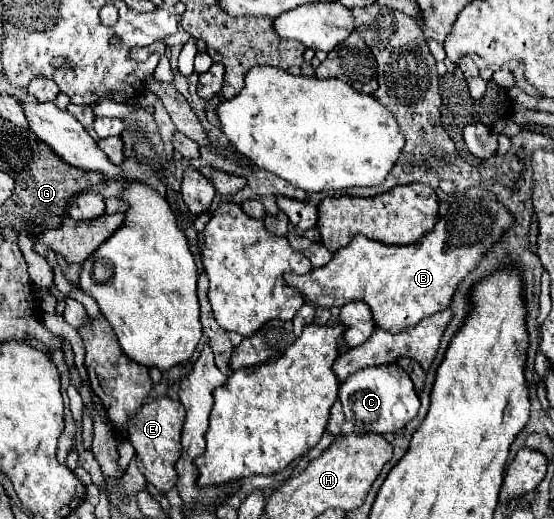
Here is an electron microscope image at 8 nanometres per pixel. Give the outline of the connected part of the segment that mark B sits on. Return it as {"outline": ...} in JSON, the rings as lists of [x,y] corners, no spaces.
{"outline":[[[471,187],[449,203],[447,215],[439,217],[435,227],[417,243],[385,245],[359,235],[345,249],[339,249],[325,267],[305,275],[285,273],[285,281],[297,287],[311,305],[331,309],[343,307],[355,299],[365,301],[371,307],[377,327],[399,333],[401,329],[417,325],[421,319],[447,309],[459,283],[513,225],[513,215],[495,193]]]}

